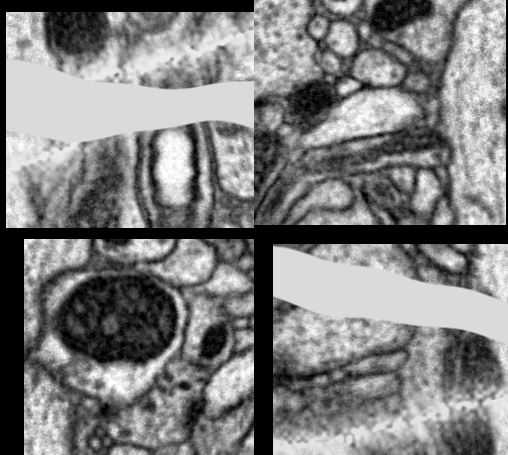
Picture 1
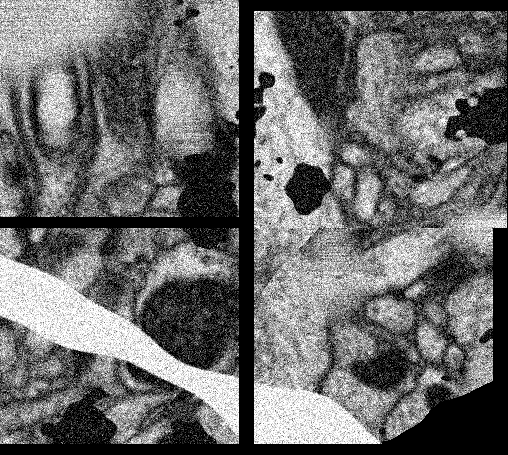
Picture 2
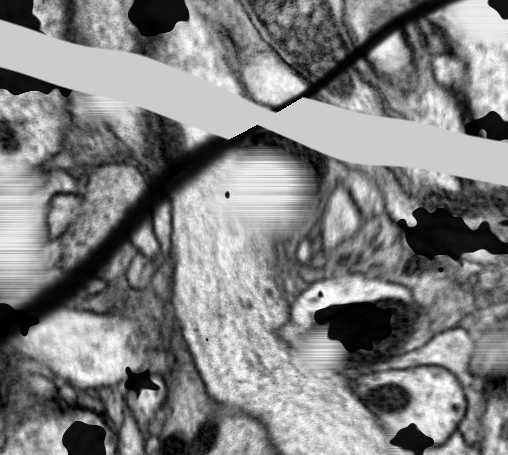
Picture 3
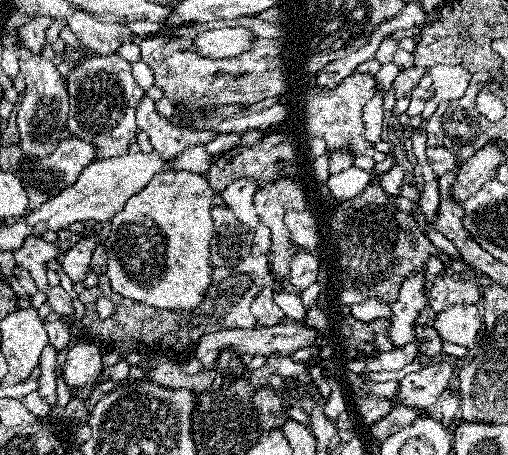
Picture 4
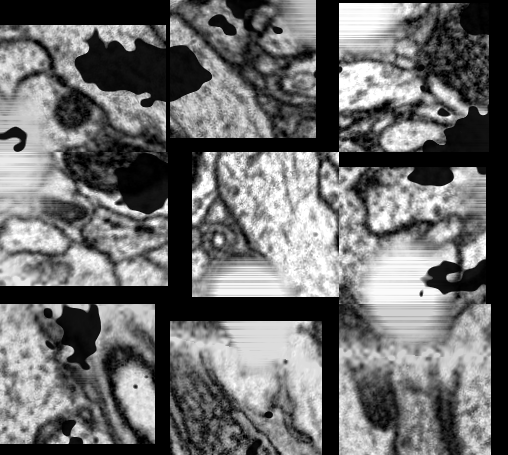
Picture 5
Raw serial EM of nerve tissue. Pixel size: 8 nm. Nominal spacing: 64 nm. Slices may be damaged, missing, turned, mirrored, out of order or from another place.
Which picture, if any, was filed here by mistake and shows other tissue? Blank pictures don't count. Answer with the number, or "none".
4

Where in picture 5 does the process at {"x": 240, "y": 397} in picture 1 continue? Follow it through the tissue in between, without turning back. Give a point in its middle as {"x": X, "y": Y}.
{"x": 31, "y": 233}

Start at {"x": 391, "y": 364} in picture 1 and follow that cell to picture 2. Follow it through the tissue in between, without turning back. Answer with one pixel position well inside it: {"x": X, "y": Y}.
{"x": 433, "y": 83}

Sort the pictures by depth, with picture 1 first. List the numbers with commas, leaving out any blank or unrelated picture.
1, 2, 5, 3

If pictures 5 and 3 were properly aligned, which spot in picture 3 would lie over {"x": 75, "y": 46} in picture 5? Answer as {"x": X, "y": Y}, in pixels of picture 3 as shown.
{"x": 365, "y": 454}

